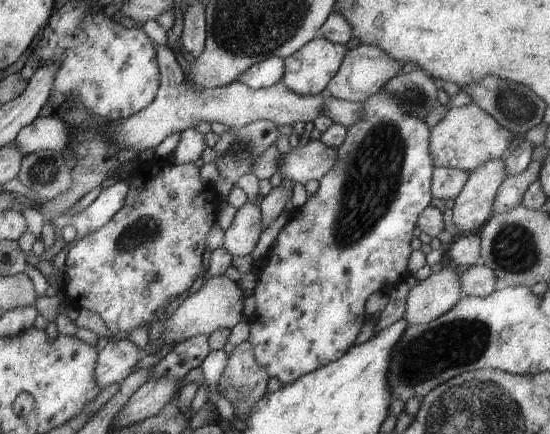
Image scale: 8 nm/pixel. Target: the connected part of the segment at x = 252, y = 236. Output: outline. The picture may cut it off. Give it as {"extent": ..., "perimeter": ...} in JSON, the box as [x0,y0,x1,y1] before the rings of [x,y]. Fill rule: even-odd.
{"extent":[222,203,262,257],"perimeter":[[[246,203],[236,209],[232,223],[224,232],[222,248],[231,257],[250,255],[262,232],[261,220],[258,205]]]}

